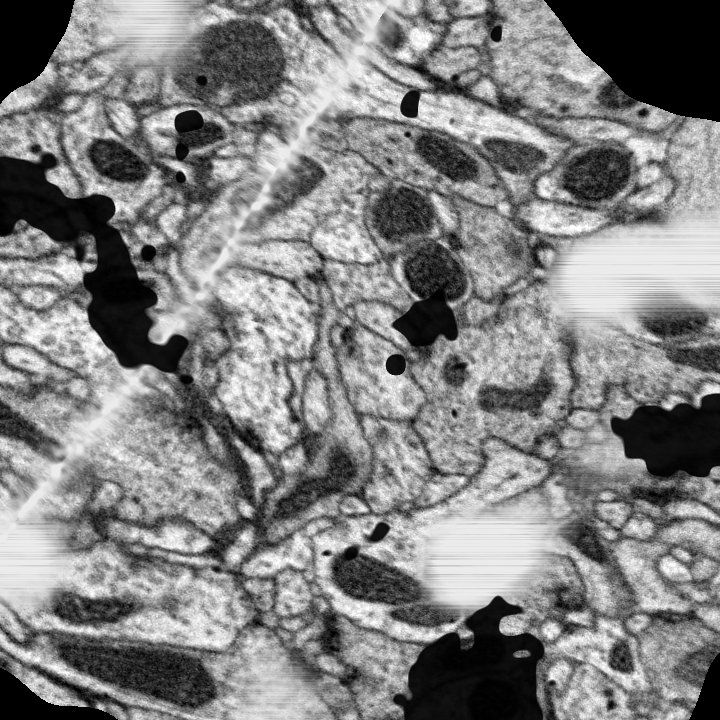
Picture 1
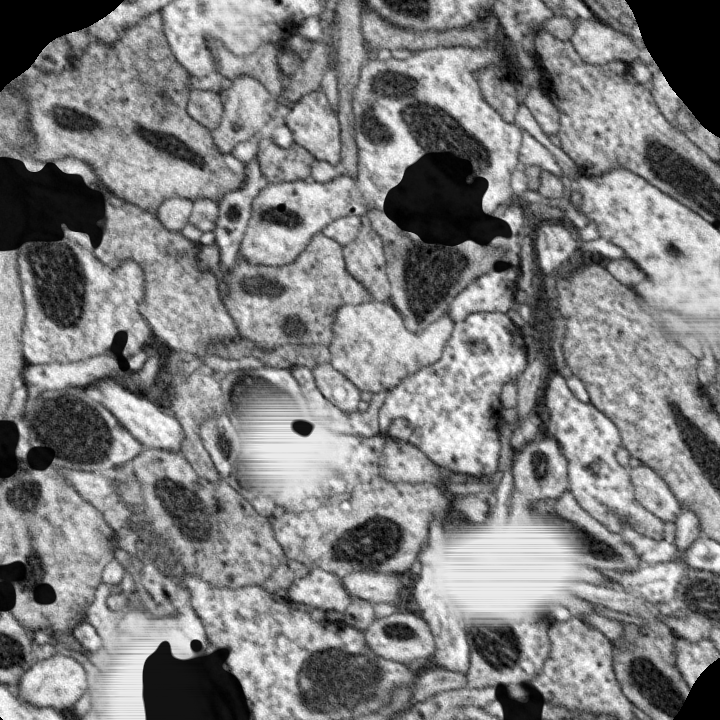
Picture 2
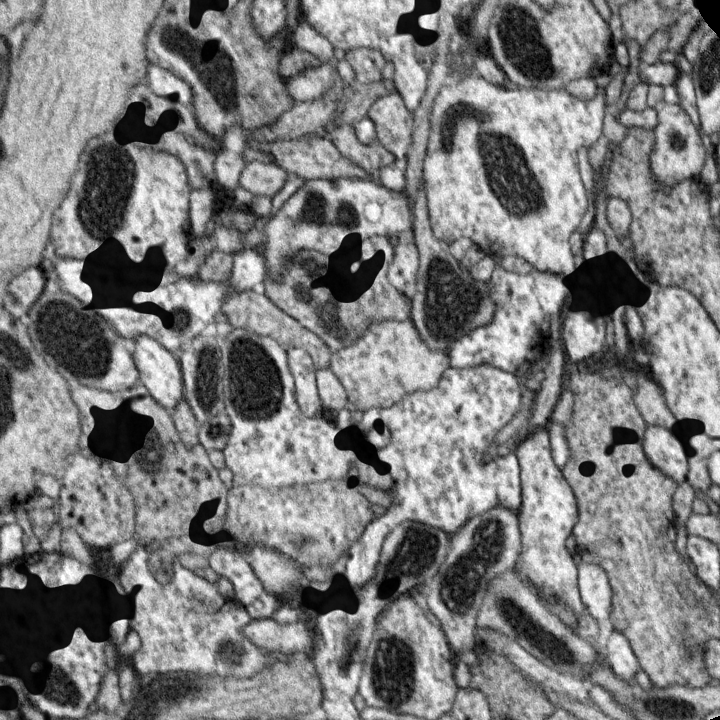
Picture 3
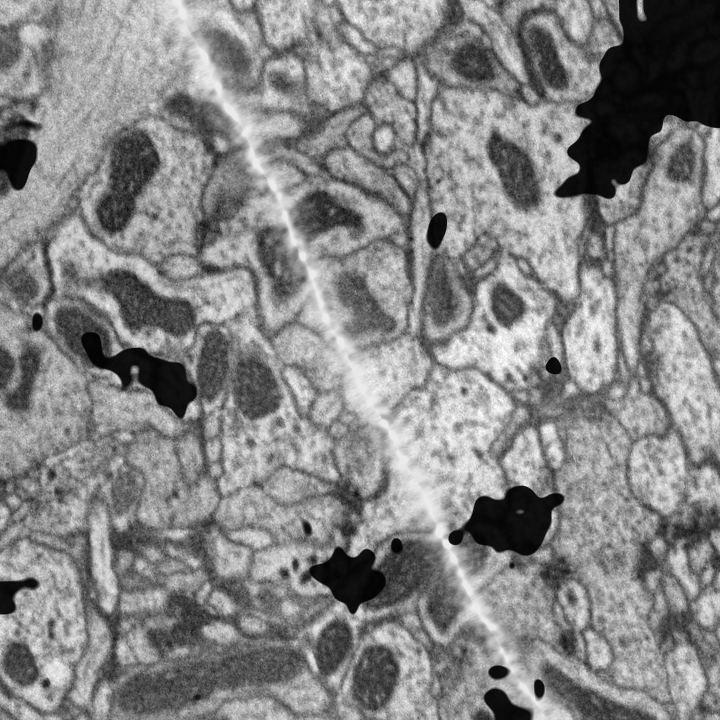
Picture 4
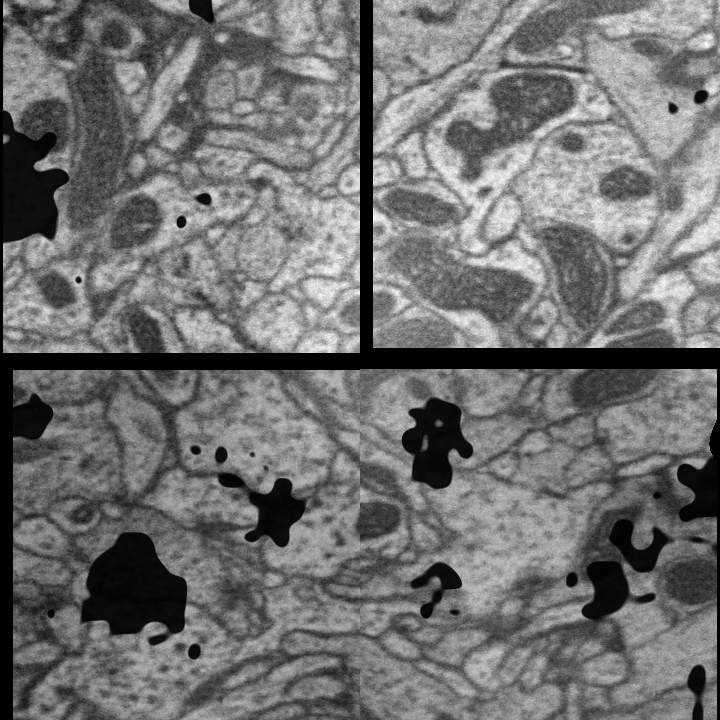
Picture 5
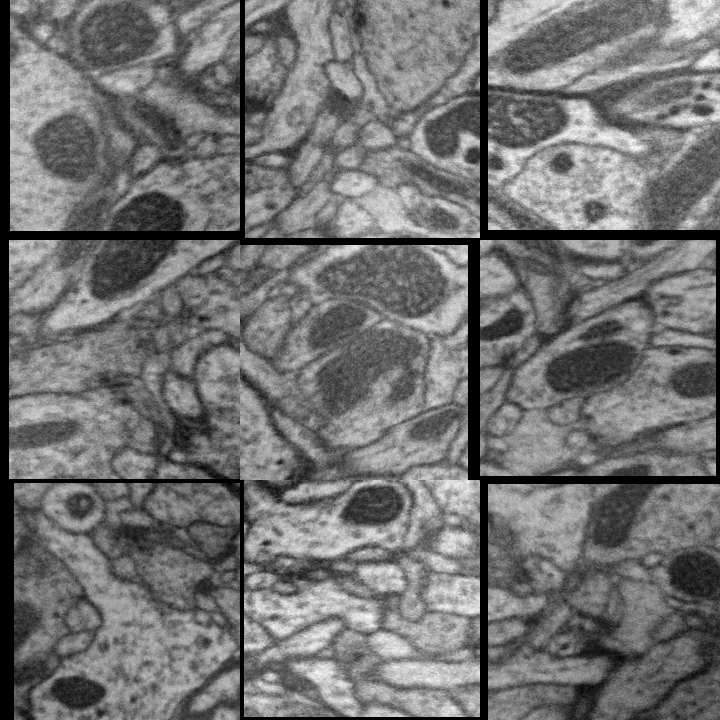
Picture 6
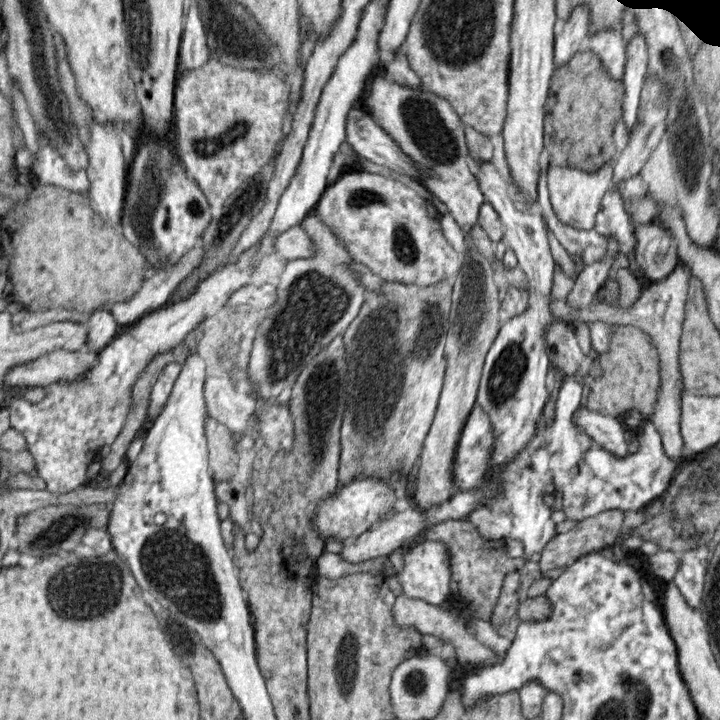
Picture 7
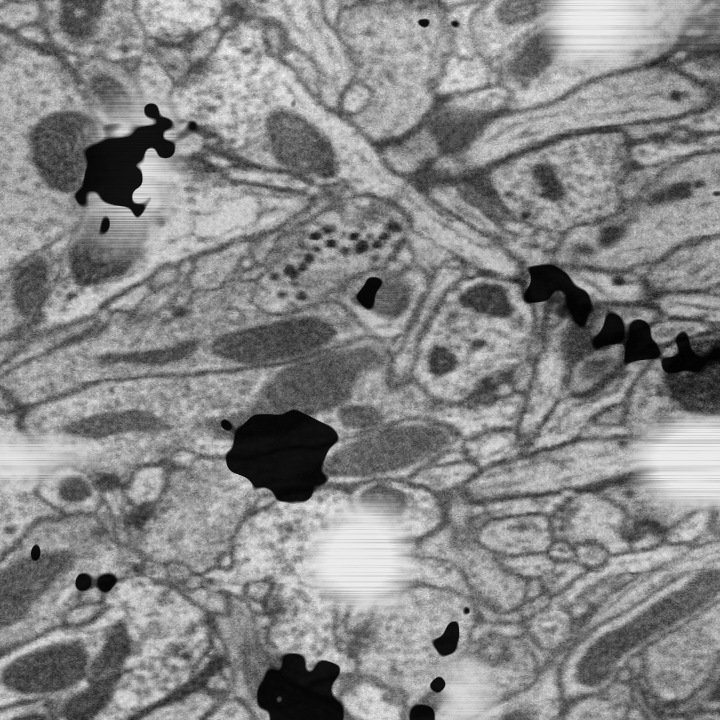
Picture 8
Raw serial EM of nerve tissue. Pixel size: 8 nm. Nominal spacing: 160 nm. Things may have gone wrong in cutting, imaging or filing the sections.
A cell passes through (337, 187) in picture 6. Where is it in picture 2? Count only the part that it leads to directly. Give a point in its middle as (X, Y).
(158, 428)

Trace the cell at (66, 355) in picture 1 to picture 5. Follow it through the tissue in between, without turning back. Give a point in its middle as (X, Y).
(197, 502)

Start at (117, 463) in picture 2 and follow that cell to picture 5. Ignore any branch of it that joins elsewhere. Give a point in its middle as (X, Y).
(415, 166)

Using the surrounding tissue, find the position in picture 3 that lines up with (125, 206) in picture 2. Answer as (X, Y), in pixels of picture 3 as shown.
(191, 136)

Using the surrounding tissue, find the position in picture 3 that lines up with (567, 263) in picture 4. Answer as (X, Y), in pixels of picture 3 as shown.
(563, 255)

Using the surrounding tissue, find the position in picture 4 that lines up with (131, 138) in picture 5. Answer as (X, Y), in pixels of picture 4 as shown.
(214, 644)

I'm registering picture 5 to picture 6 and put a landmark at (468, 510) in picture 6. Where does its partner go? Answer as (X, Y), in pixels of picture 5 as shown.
(473, 527)

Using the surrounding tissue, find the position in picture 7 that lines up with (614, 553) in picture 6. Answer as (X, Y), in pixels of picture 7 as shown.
(610, 170)

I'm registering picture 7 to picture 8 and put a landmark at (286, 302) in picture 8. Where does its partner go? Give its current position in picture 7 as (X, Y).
(284, 425)

